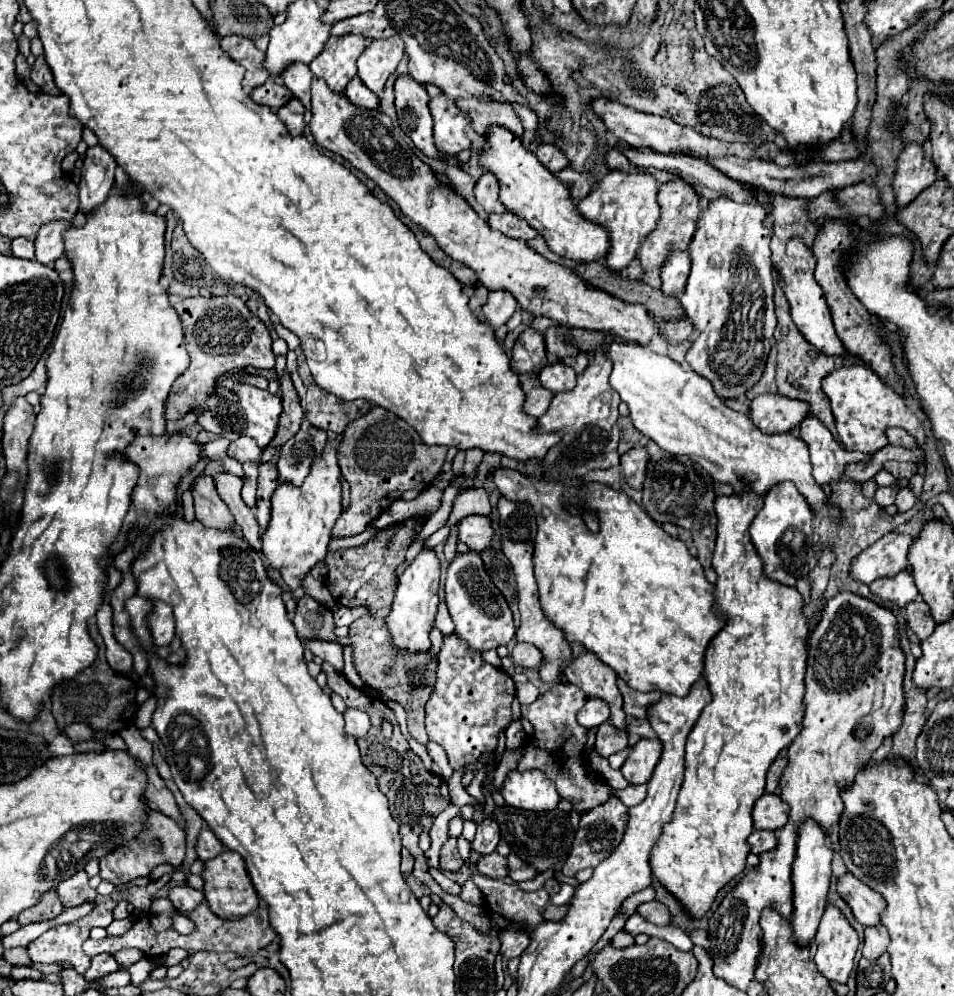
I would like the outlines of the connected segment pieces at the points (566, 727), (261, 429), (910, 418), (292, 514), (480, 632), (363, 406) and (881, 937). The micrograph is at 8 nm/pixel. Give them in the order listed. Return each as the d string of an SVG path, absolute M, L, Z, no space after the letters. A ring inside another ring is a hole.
M558 684L552 686L544 696L540 696L536 702L522 706L522 716L532 722L534 736L524 742L524 756L518 762L518 770L538 768L542 770L550 780L554 780L560 796L568 798L574 804L574 810L584 812L590 810L602 802L608 800L610 794L616 794L628 808L640 804L646 798L646 784L640 786L628 786L626 790L614 790L608 784L604 784L602 776L596 776L588 762L584 760L582 746L586 742L586 730L578 726L576 712L586 704L586 694L580 692L580 688L574 688L574 684ZM556 742L556 744L552 744ZM556 760L556 762L554 762Z
M234 372L234 374L222 374L218 378L218 388L208 400L204 400L198 408L192 408L192 412L198 412L198 424L216 436L236 440L240 436L250 436L258 442L260 448L264 448L276 434L278 416L282 412L280 396L270 394L268 390L256 388L246 382L234 382L234 378L248 376L246 372Z
M866 364L850 368L842 366L840 370L830 372L830 376L822 380L822 390L832 402L832 414L836 418L838 438L846 450L858 450L864 454L878 452L888 444L884 430L890 426L900 426L908 430L918 440L918 446L924 444L922 424L906 406L904 398L898 392L894 392L894 388L884 384L880 376L874 374Z
M336 438L326 444L322 458L314 460L312 470L300 488L280 484L272 494L272 516L268 528L262 532L262 554L268 568L278 570L290 590L302 586L304 576L314 568L314 564L324 560L332 538L332 526L342 512L342 486L338 480L340 468L336 462L338 442L340 440Z
M466 552L458 554L446 574L446 604L452 616L452 622L456 626L454 634L468 644L472 650L490 650L498 646L508 646L508 642L516 636L512 612L500 594L500 590L492 584L490 576L484 570L484 564L478 556L478 552Z
M304 376L308 396L306 396L306 418L314 428L330 430L336 436L344 432L346 424L350 420L356 420L364 416L370 410L370 402L366 400L354 400L344 402L324 388L318 388L310 376Z
M884 926L878 928L866 928L864 932L864 948L862 948L862 956L866 960L878 960L886 950L888 950L888 942L890 936L886 932Z

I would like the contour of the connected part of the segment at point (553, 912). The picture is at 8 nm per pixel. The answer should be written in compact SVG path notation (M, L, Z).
M564 904L564 906L548 906L546 912L544 912L544 918L552 920L552 922L558 922L558 920L564 920L566 912L568 912L568 904Z

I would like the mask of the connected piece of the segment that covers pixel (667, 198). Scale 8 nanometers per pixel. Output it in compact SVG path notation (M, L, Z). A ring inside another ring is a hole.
M674 180L668 184L662 184L658 190L658 204L660 204L660 220L656 230L642 242L642 246L638 248L638 260L644 268L644 272L648 272L650 268L662 268L662 264L666 262L666 256L670 256L670 252L684 252L688 250L692 238L694 238L694 228L698 224L698 216L700 216L700 208L698 208L698 196L692 190L692 186L688 186L684 180Z

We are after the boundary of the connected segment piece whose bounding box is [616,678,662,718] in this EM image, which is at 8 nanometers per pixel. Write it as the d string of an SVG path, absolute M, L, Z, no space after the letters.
M622 678L616 680L618 688L624 696L624 712L634 716L634 718L646 718L646 708L650 704L654 704L654 700L658 700L662 696L662 692L652 690L652 692L638 692L634 688L630 688Z

